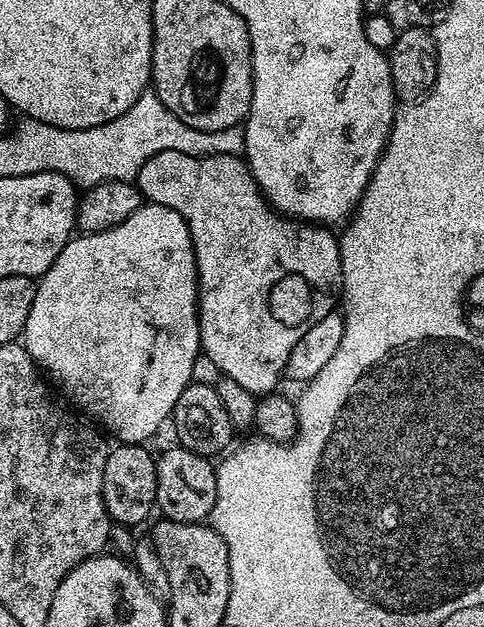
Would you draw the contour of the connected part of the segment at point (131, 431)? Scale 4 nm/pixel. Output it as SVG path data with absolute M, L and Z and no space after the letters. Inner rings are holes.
M144 204L129 216L129 220L121 220L108 230L96 234L80 233L61 248L57 260L38 279L33 296L33 308L29 311L29 320L25 320L25 328L21 339L29 356L48 379L77 406L85 410L96 423L101 422L113 432L115 442L119 444L147 444L152 441L154 433L160 427L161 420L172 417L177 400L181 400L181 392L192 385L191 373L195 370L195 361L200 361L201 347L199 344L199 277L193 252L193 240L189 236L189 228L173 208Z

